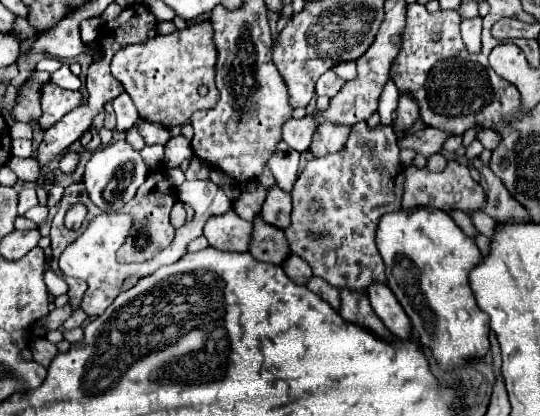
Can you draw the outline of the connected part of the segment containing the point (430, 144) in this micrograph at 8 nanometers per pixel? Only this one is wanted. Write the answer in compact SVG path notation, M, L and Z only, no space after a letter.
M424 128L416 134L408 134L398 144L400 144L400 148L412 148L418 154L428 156L428 154L442 152L442 142L450 136L452 136L452 132L444 132L444 130L436 130L436 128Z

